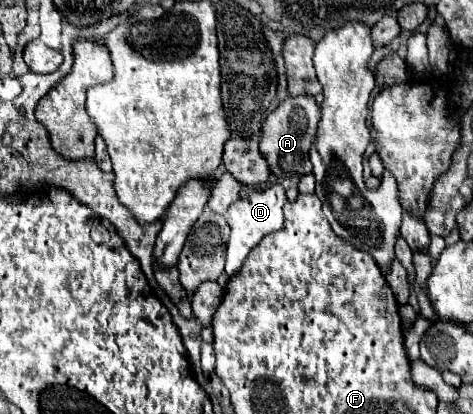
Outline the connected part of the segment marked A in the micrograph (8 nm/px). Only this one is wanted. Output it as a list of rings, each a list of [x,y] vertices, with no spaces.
[[[299,96],[299,98],[285,98],[275,112],[271,112],[263,124],[261,132],[261,154],[269,164],[269,170],[277,178],[301,178],[311,172],[309,162],[309,148],[317,134],[319,122],[319,106],[315,98]]]

